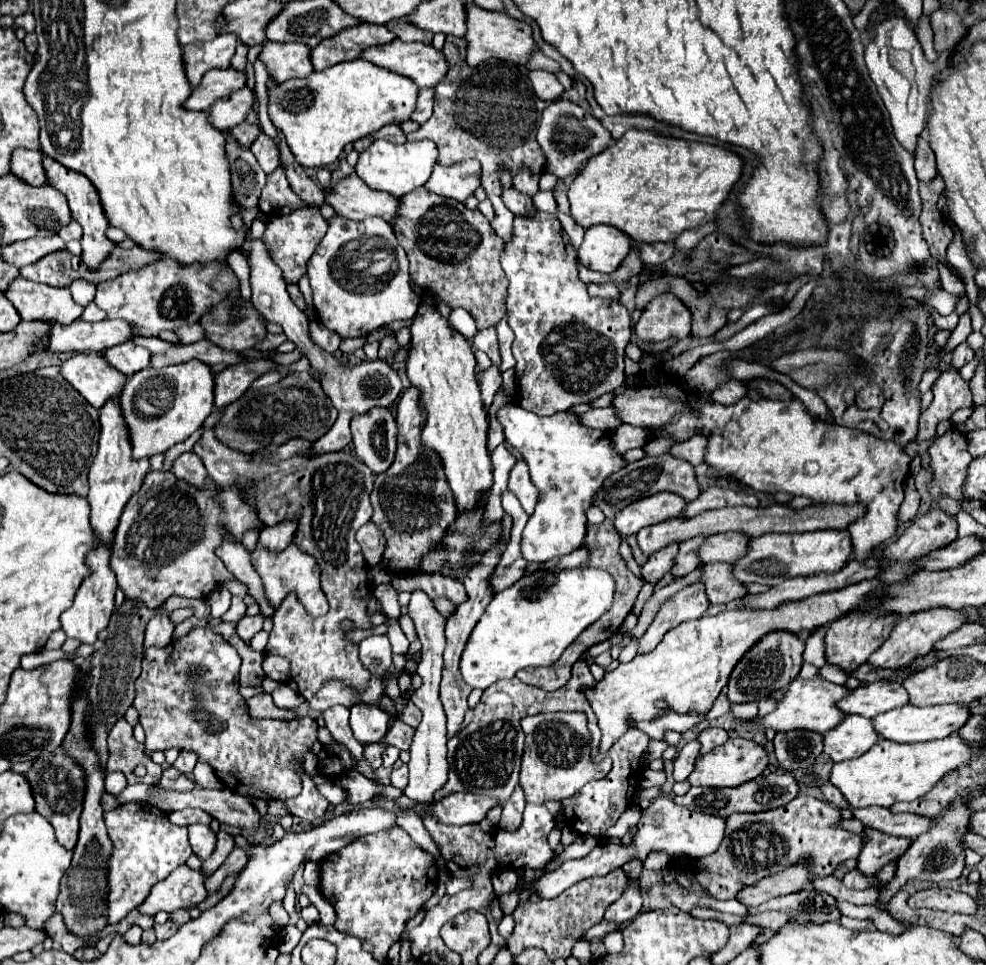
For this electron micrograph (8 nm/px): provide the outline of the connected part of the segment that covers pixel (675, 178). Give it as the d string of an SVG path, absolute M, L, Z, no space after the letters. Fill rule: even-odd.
M628 129L620 141L610 143L606 151L590 157L586 167L574 177L568 189L570 215L584 229L592 225L612 225L638 243L670 243L684 229L694 227L686 221L688 211L704 213L706 221L714 217L714 211L724 203L732 185L740 179L740 171L742 159L722 147L704 143L690 145L682 139L654 135L652 131Z

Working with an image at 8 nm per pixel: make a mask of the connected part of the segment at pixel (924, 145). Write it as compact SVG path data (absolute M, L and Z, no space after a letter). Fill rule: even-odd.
M926 139L918 141L918 153L916 153L914 161L916 161L916 173L918 173L920 181L932 181L938 175L936 161L934 161L934 151L930 149Z

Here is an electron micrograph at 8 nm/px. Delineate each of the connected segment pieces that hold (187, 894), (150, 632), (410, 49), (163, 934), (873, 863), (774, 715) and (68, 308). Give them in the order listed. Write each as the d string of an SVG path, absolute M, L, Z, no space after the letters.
M186 865L174 869L170 877L154 885L146 901L138 907L142 915L156 915L160 911L172 913L178 909L188 909L206 899L204 875L200 871L192 871Z
M156 609L156 615L150 619L146 629L146 647L166 645L166 641L172 641L172 633L174 633L174 623L170 621L170 615Z
M400 39L386 45L368 47L362 51L360 59L370 61L392 73L410 77L420 89L436 87L436 83L446 75L446 59L442 51L424 43L404 43Z
M166 921L164 925L154 925L154 931L156 931L156 937L158 937L158 941L164 941L164 939L168 939L168 937L172 937L176 931L178 931L178 927L176 927L176 923L172 923L172 921Z
M866 829L866 835L868 835L868 843L864 845L858 857L858 869L864 875L878 873L890 861L896 861L898 857L902 857L912 843L910 839L904 839L904 837L874 833L874 829Z
M796 677L788 685L786 697L754 729L774 729L774 731L784 731L784 733L796 731L796 729L806 729L806 731L826 733L826 729L832 729L834 725L838 725L838 721L842 721L842 713L838 713L838 709L834 709L834 701L838 701L838 697L846 697L848 691L850 689L846 689L844 685L834 685L820 677L814 677L814 679Z
M18 277L6 291L22 321L50 321L70 325L76 321L84 307L74 303L68 289L54 289L48 285L34 285Z

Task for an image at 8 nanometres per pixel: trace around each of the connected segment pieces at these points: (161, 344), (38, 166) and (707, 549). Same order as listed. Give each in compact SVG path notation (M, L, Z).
M130 337L130 341L140 347L146 347L150 353L162 353L162 349L168 349L168 345L170 345L158 337L148 337L148 339L146 337Z
M14 149L12 159L10 159L10 173L28 185L36 185L36 187L44 185L46 175L42 173L42 153Z
M722 533L706 537L704 543L698 549L698 557L702 563L706 561L738 561L742 553L746 553L746 541L748 537L742 537L740 533Z

